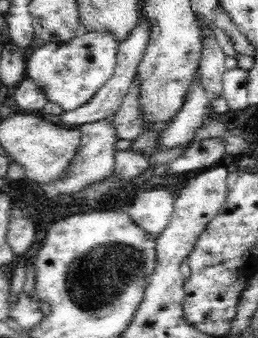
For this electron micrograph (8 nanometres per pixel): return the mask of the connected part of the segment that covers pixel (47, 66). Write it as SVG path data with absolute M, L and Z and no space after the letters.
M104 30L103 32L84 32L70 38L67 42L48 40L33 46L26 60L25 75L38 87L43 89L50 103L60 105L63 111L78 109L86 105L87 101L114 75L119 45L114 33Z

